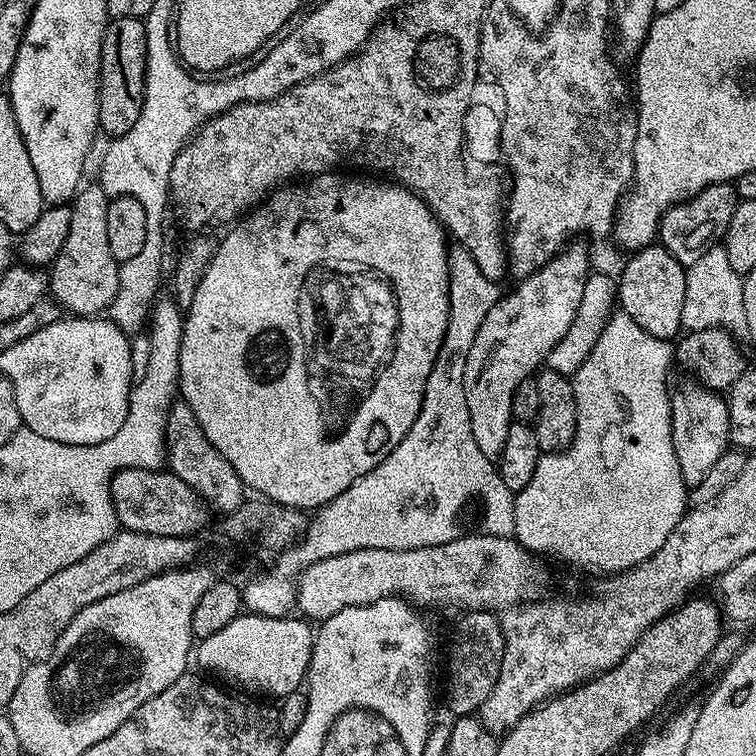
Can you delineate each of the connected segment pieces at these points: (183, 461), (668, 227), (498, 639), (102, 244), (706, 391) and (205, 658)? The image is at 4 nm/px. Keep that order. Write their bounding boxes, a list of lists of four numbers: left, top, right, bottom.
[[164,403,246,514],[659,183,737,266],[444,610,504,717],[50,182,119,317],[672,382,730,489],[194,614,314,698]]

